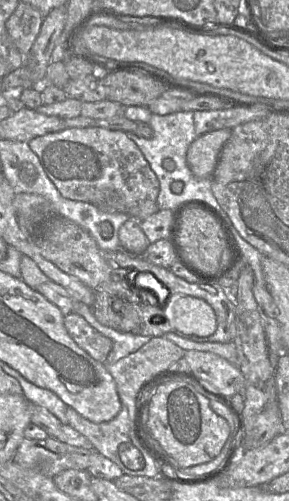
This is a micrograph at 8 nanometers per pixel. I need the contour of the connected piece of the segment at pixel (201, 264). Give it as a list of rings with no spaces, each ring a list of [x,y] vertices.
[[[190,207],[181,215],[178,243],[184,258],[207,275],[220,276],[233,263],[234,253],[221,223],[201,208]]]

